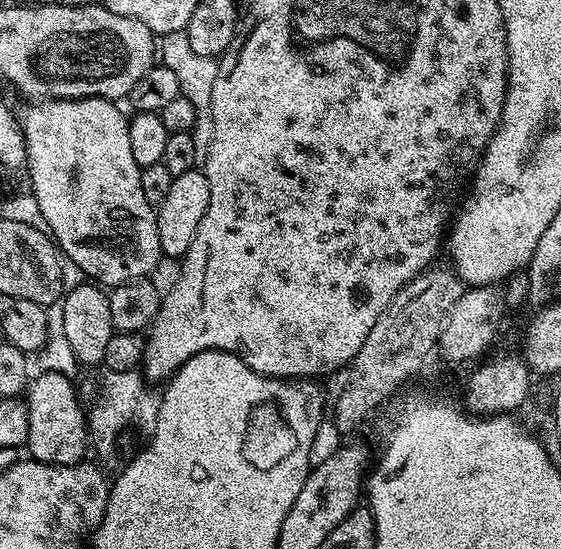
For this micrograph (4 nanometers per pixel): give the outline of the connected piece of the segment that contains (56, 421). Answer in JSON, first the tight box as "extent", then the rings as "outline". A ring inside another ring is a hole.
{"extent":[26,371,90,466],"outline":[[[41,371],[40,377],[33,379],[26,389],[28,405],[28,443],[29,457],[43,464],[70,466],[85,459],[84,447],[90,444],[86,408],[76,397],[76,388],[69,377],[62,372]]]}

